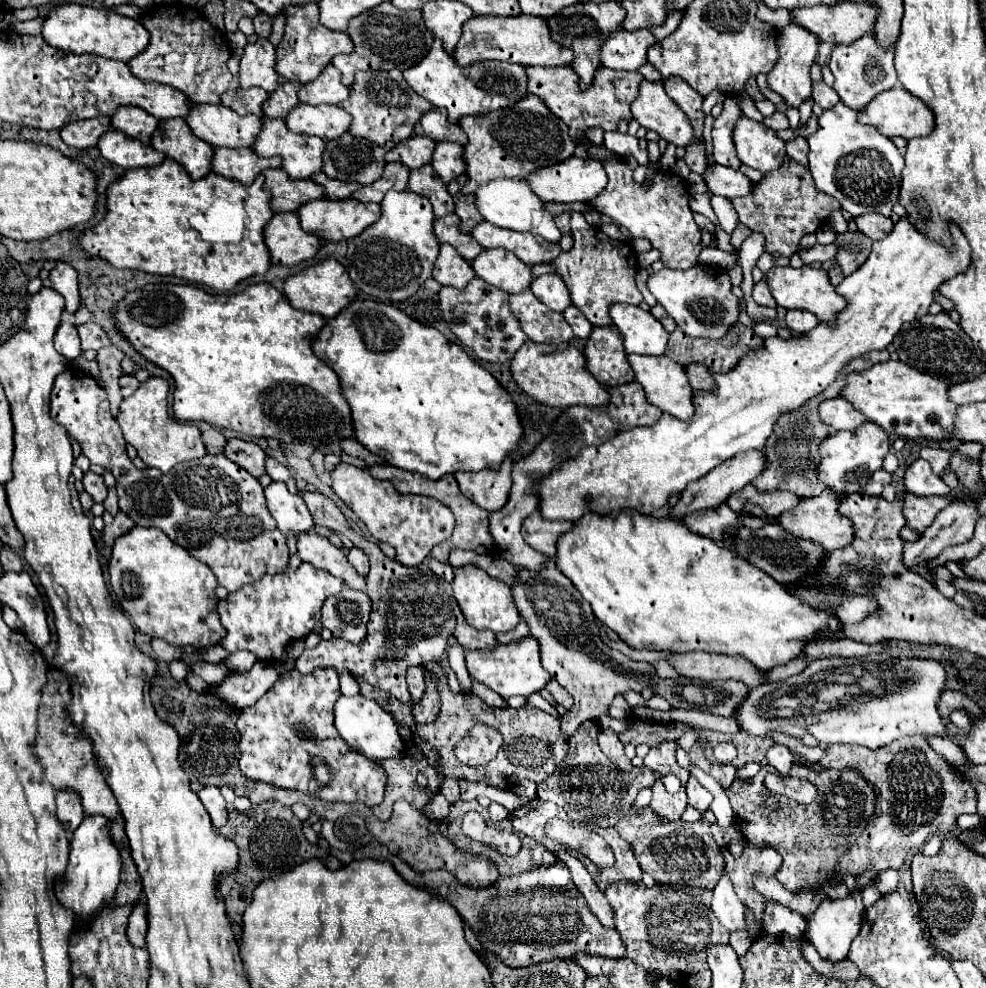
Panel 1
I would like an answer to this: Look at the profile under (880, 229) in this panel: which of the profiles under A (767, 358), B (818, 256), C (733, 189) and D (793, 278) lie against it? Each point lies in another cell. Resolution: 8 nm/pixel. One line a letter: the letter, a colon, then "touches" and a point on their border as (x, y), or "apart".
A: touches (886, 235)
B: apart
C: apart
D: apart

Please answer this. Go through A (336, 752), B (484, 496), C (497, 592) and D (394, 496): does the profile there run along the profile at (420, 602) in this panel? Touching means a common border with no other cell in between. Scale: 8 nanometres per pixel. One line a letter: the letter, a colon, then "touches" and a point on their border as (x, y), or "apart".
A: touches (317, 668)
B: apart
C: touches (458, 603)
D: touches (404, 565)

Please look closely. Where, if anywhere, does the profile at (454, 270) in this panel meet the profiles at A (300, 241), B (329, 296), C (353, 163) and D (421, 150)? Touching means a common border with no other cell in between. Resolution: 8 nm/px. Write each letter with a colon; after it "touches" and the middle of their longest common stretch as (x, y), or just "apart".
A: apart
B: apart
C: apart
D: apart

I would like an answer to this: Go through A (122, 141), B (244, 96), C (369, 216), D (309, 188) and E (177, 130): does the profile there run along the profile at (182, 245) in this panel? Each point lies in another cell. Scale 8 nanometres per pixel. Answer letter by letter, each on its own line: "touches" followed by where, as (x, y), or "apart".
A: touches (147, 166)
B: apart
C: apart
D: touches (267, 192)
E: touches (185, 170)

